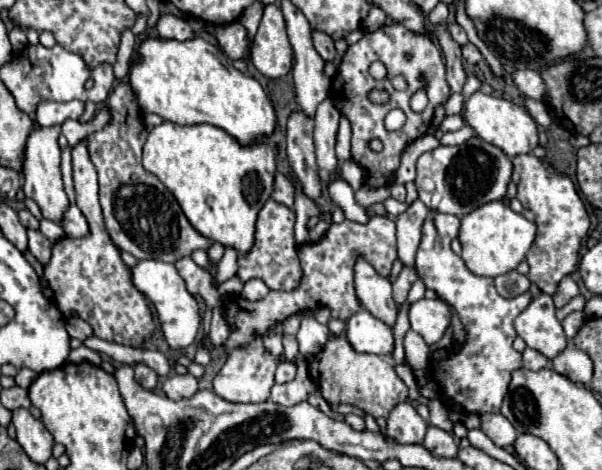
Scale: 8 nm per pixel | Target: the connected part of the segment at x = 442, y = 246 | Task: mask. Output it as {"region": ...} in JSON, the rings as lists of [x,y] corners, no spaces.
{"region":[[[430,212],[424,222],[422,242],[416,254],[416,270],[426,288],[436,290],[438,298],[456,308],[466,332],[464,344],[454,348],[452,356],[430,360],[428,372],[436,374],[428,374],[428,378],[436,384],[442,400],[448,402],[448,406],[456,406],[472,414],[500,412],[502,398],[508,392],[512,370],[522,368],[522,356],[512,348],[512,342],[516,338],[514,320],[522,310],[528,308],[528,304],[532,302],[532,294],[528,290],[526,294],[518,294],[514,298],[502,298],[496,292],[494,278],[472,274],[466,268],[464,260],[456,256],[450,248],[452,238],[458,236],[458,228],[460,220],[456,216]]]}

